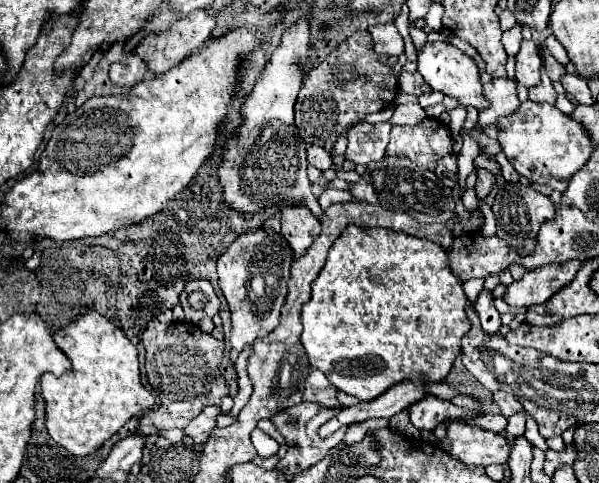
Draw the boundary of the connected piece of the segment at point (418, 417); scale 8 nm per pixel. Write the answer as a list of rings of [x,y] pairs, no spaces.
[[[428,394],[426,398],[422,398],[420,402],[414,402],[410,408],[408,408],[408,416],[410,416],[410,422],[418,428],[418,430],[434,430],[440,422],[448,420],[448,418],[454,418],[454,420],[462,420],[462,418],[472,418],[476,416],[472,410],[466,410],[466,408],[458,408],[454,406],[452,402],[448,400],[440,400],[432,394]]]

